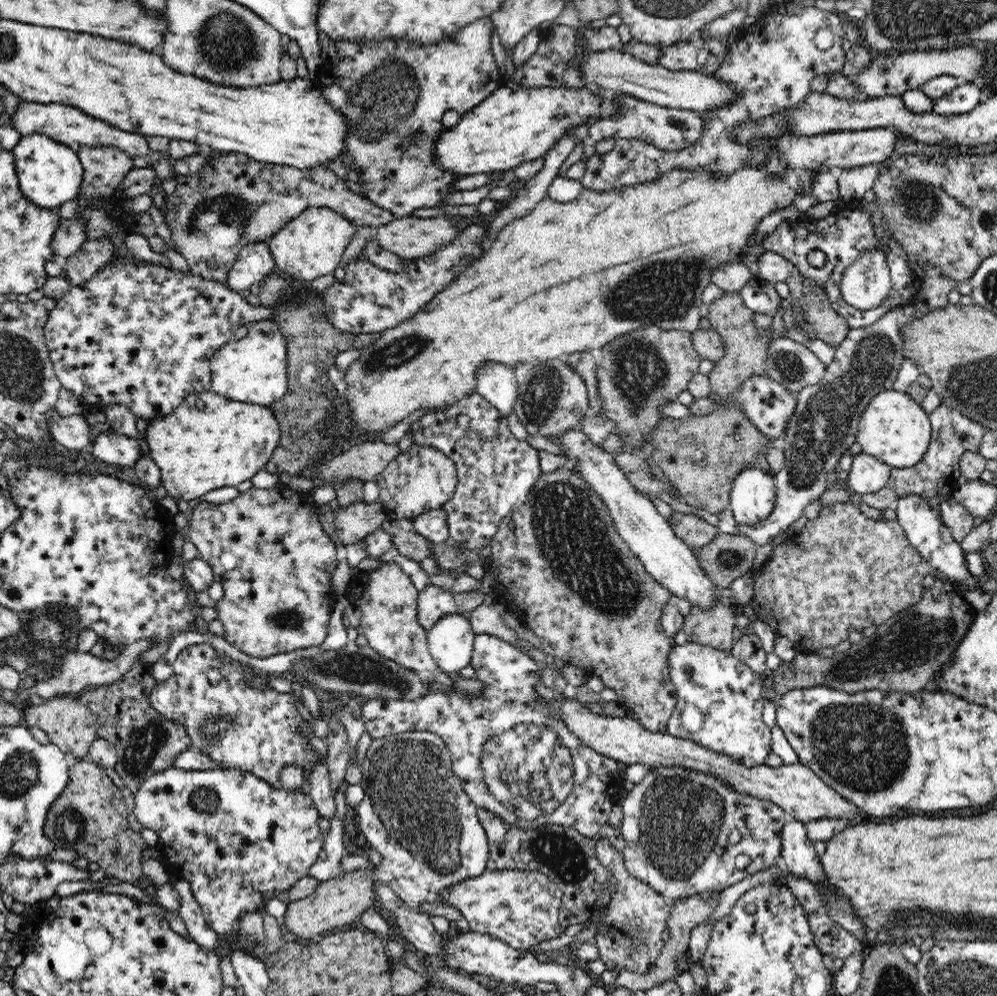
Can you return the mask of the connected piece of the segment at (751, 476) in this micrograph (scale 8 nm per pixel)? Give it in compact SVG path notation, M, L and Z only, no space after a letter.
M752 466L744 470L732 484L729 506L739 526L762 524L774 510L776 491L772 474Z

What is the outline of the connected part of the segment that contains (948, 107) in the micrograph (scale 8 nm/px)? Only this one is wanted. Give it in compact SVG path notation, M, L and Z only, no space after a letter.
M961 82L948 94L933 102L931 112L940 116L966 114L980 102L981 85L976 82Z

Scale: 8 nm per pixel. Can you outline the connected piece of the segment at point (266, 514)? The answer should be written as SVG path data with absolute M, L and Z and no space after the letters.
M251 485L241 488L239 496L224 504L215 505L207 501L200 501L194 506L192 513L188 514L188 527L185 530L186 540L190 541L200 553L199 558L207 562L214 573L214 580L220 582L223 596L217 601L216 612L225 626L224 638L227 642L250 656L270 658L276 654L284 654L301 648L310 649L320 646L328 634L328 625L332 616L332 606L335 601L331 576L337 565L337 548L332 539L323 531L318 518L318 505L309 493L295 491L283 485L272 489L256 488Z

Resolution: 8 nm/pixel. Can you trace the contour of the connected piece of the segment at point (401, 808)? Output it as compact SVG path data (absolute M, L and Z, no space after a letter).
M410 731L390 734L390 736L384 736L384 738L373 738L370 748L366 750L364 762L361 764L363 772L362 780L360 783L349 784L346 789L346 803L358 810L356 818L360 818L359 838L362 841L370 842L372 848L376 849L382 855L383 860L377 865L374 878L380 881L380 883L390 885L390 888L396 891L398 897L404 899L404 905L420 911L418 908L419 902L423 900L441 902L439 892L443 891L448 885L486 872L489 844L487 843L484 828L482 828L477 816L477 806L462 790L461 780L453 771L452 754L448 749L447 743L440 736L428 731Z

